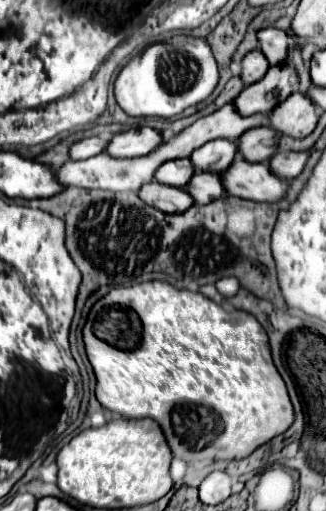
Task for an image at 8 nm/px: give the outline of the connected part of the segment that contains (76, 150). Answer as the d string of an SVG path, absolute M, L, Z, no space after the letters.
M89 137L83 139L79 143L75 143L71 147L71 159L89 159L95 157L99 153L103 153L109 145L109 139L101 139L101 137Z

